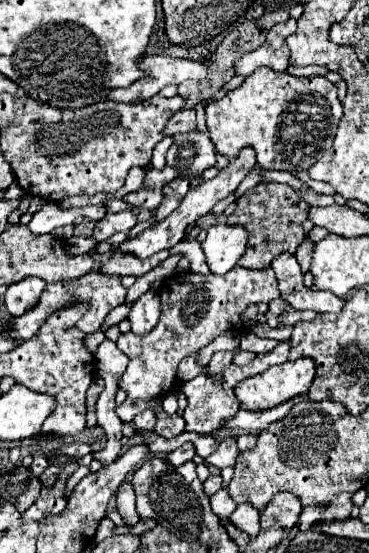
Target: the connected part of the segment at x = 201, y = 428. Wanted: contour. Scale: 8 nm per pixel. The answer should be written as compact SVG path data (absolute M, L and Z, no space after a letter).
M281 342L281 344L279 344L277 348L273 348L271 352L267 352L267 354L257 354L257 358L255 358L251 364L247 364L247 366L237 366L237 364L227 366L227 368L223 370L223 374L221 374L221 380L215 380L215 378L211 378L209 374L199 374L199 376L195 376L193 380L187 380L187 382L183 384L183 394L187 396L187 402L189 402L187 408L185 408L185 412L183 412L183 418L185 418L185 422L187 422L185 430L187 430L187 432L197 432L197 434L211 434L211 432L219 430L219 428L225 424L225 420L233 418L233 416L241 410L241 404L235 400L233 388L235 388L241 380L249 378L249 376L255 376L255 374L259 374L259 372L265 372L267 368L271 368L271 366L275 366L275 364L287 362L287 356L289 356L289 342Z

